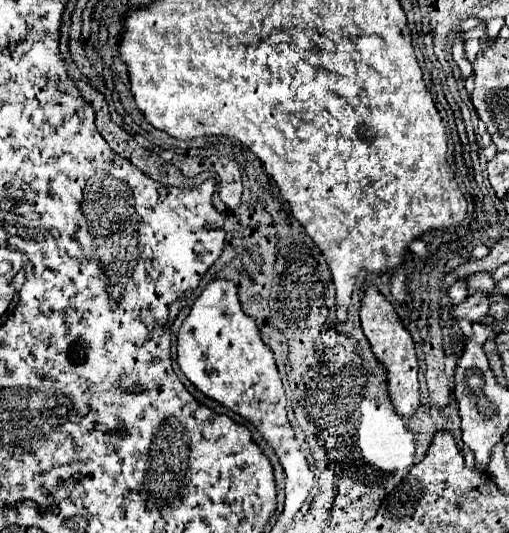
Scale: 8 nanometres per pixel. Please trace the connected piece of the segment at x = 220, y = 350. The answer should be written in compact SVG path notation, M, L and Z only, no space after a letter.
M212 279L206 289L200 293L200 297L194 301L190 315L182 321L178 337L176 337L176 349L178 349L178 365L184 377L206 397L226 405L234 413L246 417L250 423L258 427L262 437L274 447L284 471L286 471L286 487L288 485L312 485L312 479L316 477L314 469L310 469L310 463L306 455L300 451L300 443L296 441L294 429L286 417L286 393L282 387L280 371L276 367L276 359L272 349L262 341L260 329L252 317L248 317L242 311L242 303L238 299L238 289L228 279Z

